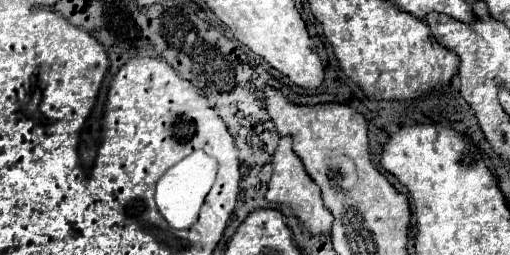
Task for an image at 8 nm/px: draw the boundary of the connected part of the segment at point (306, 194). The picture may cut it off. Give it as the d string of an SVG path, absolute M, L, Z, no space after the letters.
M282 137L280 139L278 149L274 153L274 159L272 159L272 167L274 167L274 171L272 171L272 179L268 183L266 199L274 201L274 203L286 203L286 205L290 205L292 211L302 221L304 229L308 229L310 233L314 233L314 235L326 235L326 233L330 233L332 213L322 203L320 187L312 181L312 177L306 173L306 169L302 165L302 161L292 151L292 137Z

